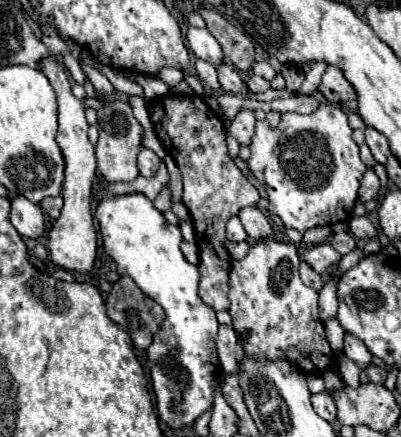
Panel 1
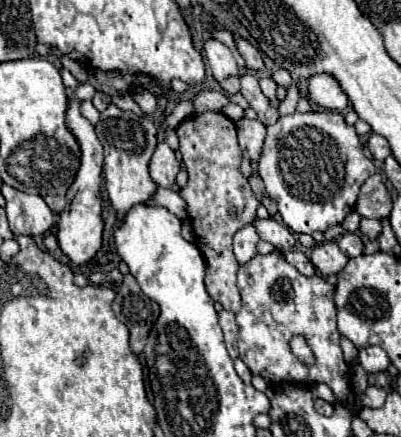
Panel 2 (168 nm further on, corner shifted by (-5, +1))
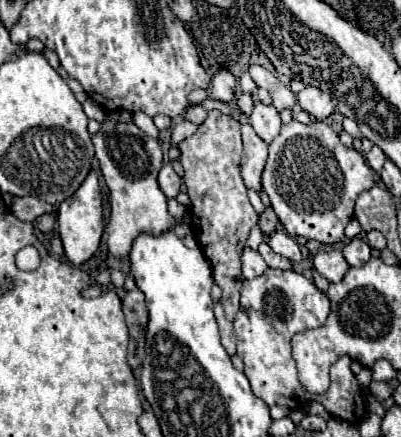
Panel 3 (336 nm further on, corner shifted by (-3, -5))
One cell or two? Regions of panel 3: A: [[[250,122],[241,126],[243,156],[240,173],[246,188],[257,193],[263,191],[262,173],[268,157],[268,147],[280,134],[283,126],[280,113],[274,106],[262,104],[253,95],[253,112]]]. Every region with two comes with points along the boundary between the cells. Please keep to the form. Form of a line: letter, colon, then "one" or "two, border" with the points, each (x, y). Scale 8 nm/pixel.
A: two, border (249, 122), (249, 125), (255, 132), (269, 144)

